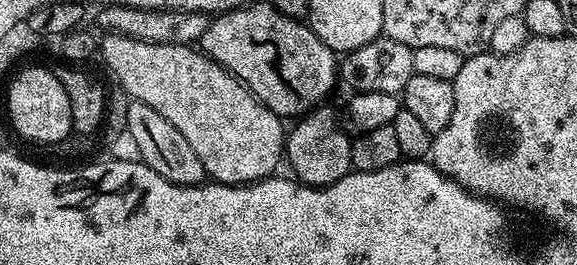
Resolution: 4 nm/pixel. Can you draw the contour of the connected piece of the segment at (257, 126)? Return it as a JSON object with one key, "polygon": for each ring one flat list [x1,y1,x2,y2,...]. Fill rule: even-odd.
{"polygon":[[107,34,101,40,101,56,115,80,131,100,153,106,169,118,193,146,197,158,216,183,251,184,267,179,285,156,284,121,247,89,242,80,189,44,154,44,128,36]]}

